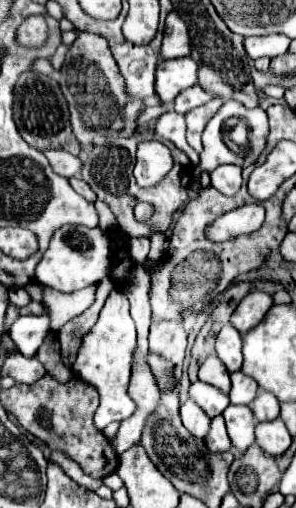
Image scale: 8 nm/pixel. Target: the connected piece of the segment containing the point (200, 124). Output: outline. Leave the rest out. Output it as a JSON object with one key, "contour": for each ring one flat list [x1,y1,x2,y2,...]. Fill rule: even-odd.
{"contour":[[213,98,211,102,203,104,201,108,195,108,191,112,185,114,187,120,187,142,195,152,201,152,201,134,205,124,215,116,215,112,221,108,223,100,221,98]]}

